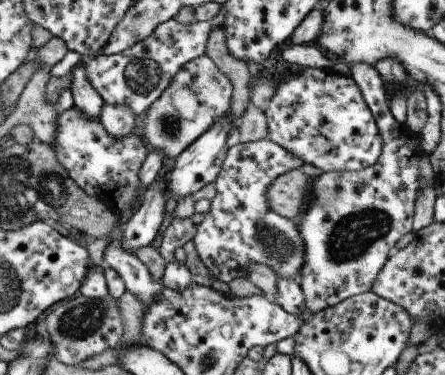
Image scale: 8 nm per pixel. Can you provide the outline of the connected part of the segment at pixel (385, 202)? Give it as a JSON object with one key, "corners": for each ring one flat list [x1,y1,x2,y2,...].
{"corners":[[360,62,357,64,350,65,350,76,358,84,360,88,362,97,364,101,368,104,370,111,373,113,378,131,380,132,380,137,383,141,383,149,380,152,379,158,376,160,373,166,368,166,367,168,358,170,358,171,331,171,324,172,317,180,311,181,310,191,309,193,313,195,312,203,310,203,310,207,308,211,304,213,302,217,301,223,298,226,301,238,303,239,303,244,305,247,305,262,302,266,300,273,300,277,298,282,305,293,305,306,308,310,313,313,317,311,326,309,327,307,335,306,337,303,340,303,342,300,346,298,369,292,371,290,372,284,375,282,376,276,379,274,379,271,382,269,384,263,389,258,388,255,390,253,390,249,398,243,399,239,402,239,406,233,412,231,413,229,413,213,415,210,415,201,417,195,419,194,419,189,423,186,423,177,421,176,419,170,419,159,421,150,418,148,418,133,412,133,407,125,398,123,398,120,392,115,392,112,389,108,389,90,386,89,385,83,382,81,380,74,377,72,375,66]]}

